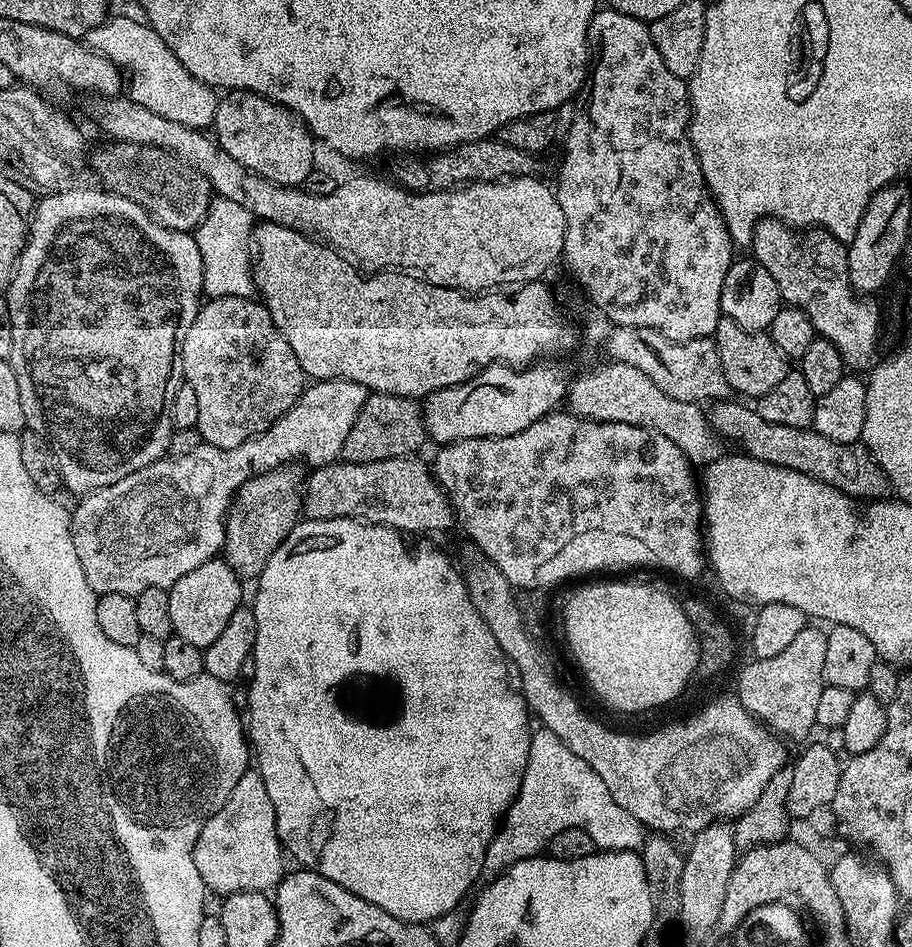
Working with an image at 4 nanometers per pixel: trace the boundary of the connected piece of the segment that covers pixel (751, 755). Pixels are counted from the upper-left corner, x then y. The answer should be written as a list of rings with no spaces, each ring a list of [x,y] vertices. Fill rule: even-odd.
[[[468,546],[464,552],[464,564],[462,563],[462,575],[468,586],[470,602],[474,602],[474,610],[482,614],[482,622],[490,626],[490,634],[494,634],[498,646],[504,652],[509,665],[520,675],[518,688],[528,705],[531,715],[540,719],[543,727],[550,729],[582,762],[586,762],[606,782],[614,802],[622,806],[622,810],[630,810],[638,822],[644,824],[645,829],[656,834],[673,834],[672,832],[688,832],[695,834],[701,832],[706,826],[717,822],[728,822],[740,816],[754,802],[758,802],[758,794],[766,790],[766,782],[774,778],[778,769],[785,767],[784,748],[779,739],[756,717],[745,710],[735,695],[728,694],[721,700],[712,700],[697,716],[684,720],[681,724],[672,724],[669,728],[660,728],[649,736],[631,736],[628,732],[616,733],[614,729],[591,720],[580,709],[580,704],[556,681],[556,672],[544,653],[544,648],[535,640],[533,629],[528,628],[522,620],[521,611],[518,608],[517,593],[511,582],[486,558],[484,553],[475,546]]]

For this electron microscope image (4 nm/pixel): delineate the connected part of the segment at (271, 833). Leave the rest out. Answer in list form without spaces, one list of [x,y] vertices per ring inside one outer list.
[[[249,770],[238,778],[228,801],[202,826],[192,857],[205,889],[220,892],[221,897],[232,892],[267,893],[280,883],[286,872],[286,856],[276,833],[274,802],[270,802],[260,772]]]

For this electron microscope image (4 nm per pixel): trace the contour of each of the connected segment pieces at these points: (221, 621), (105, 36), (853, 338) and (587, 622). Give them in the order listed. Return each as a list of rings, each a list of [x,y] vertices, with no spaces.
[[[223,558],[207,560],[202,562],[202,566],[194,566],[190,574],[182,574],[182,578],[178,578],[178,582],[174,582],[168,589],[170,622],[174,635],[186,638],[186,642],[193,646],[208,648],[210,642],[222,634],[226,622],[230,622],[230,617],[234,615],[234,610],[242,607],[243,600],[240,599],[244,592],[240,589],[240,584],[241,577],[236,575],[236,571]]]
[[[109,15],[97,28],[88,31],[86,43],[126,73],[127,95],[146,110],[154,110],[154,114],[162,114],[162,118],[170,118],[170,122],[178,122],[187,128],[208,130],[215,125],[217,89],[194,78],[194,74],[174,58],[170,46],[166,46],[143,19]]]
[[[761,218],[752,227],[751,255],[778,282],[781,301],[802,310],[810,318],[817,337],[830,341],[849,369],[867,369],[873,363],[876,339],[880,336],[879,306],[868,304],[872,302],[861,298],[850,286],[848,250],[842,241],[823,230],[805,231],[801,240],[796,236],[799,235],[781,220]]]
[[[608,578],[605,584],[588,584],[585,588],[580,588],[564,604],[564,636],[568,639],[568,648],[572,651],[572,656],[576,659],[576,664],[580,667],[580,672],[584,675],[584,680],[613,708],[616,712],[648,712],[651,708],[660,708],[663,704],[668,704],[684,687],[688,684],[688,679],[698,672],[700,663],[700,645],[696,643],[696,631],[692,629],[692,624],[686,618],[683,603],[675,600],[668,592],[663,592],[660,588],[655,588],[652,584],[627,584],[620,578]]]

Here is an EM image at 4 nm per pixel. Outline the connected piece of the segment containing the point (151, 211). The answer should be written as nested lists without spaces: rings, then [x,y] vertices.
[[[112,142],[109,145],[109,148],[102,149],[96,156],[96,172],[104,179],[102,184],[105,189],[138,202],[138,206],[142,206],[149,216],[176,232],[192,232],[199,226],[207,213],[208,204],[214,197],[212,186],[204,176],[185,166],[174,154],[155,148],[152,144]]]

